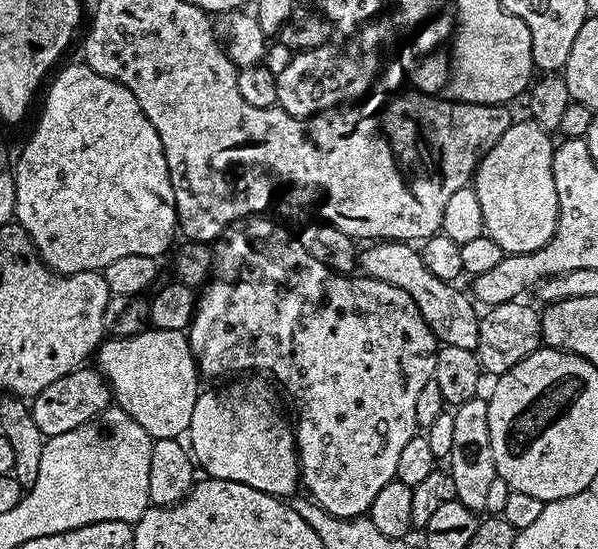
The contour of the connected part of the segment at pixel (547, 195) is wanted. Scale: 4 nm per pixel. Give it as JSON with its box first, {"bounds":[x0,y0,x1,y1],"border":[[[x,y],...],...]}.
{"bounds":[471,120,559,254],"border":[[[515,120],[507,128],[507,132],[503,132],[503,136],[496,144],[488,150],[481,158],[481,163],[477,166],[477,173],[471,179],[473,191],[479,196],[479,206],[483,208],[483,224],[485,225],[485,234],[491,240],[495,240],[495,244],[499,244],[499,248],[503,248],[506,254],[526,254],[527,252],[535,252],[539,248],[543,248],[543,244],[547,244],[547,240],[551,240],[551,236],[557,227],[557,213],[559,212],[559,204],[557,203],[557,193],[555,192],[555,176],[553,175],[553,152],[555,142],[550,131],[543,129],[540,124],[532,120]]]}

